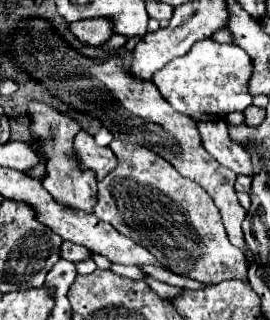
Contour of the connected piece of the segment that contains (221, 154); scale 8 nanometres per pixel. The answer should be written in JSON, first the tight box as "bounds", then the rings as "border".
{"bounds":[197,120,253,176],"border":[[[221,120],[221,122],[197,122],[197,130],[199,130],[199,136],[201,136],[205,150],[211,156],[215,156],[215,160],[221,166],[231,168],[235,174],[251,176],[253,166],[251,166],[249,154],[239,144],[231,142],[225,120]]]}

